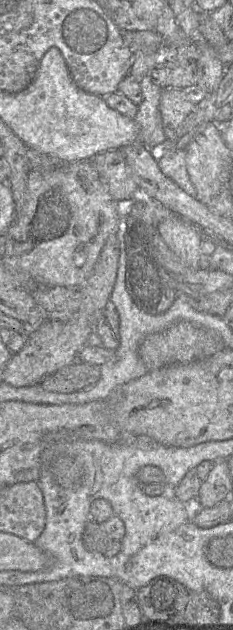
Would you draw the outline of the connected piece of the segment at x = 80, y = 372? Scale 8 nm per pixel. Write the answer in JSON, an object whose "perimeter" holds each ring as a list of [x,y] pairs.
{"perimeter":[[[75,361],[45,376],[38,384],[46,391],[70,393],[96,383],[100,375],[100,365]]]}

